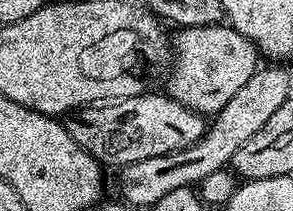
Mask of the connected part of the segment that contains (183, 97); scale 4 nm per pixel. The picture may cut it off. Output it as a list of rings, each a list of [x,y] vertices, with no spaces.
[[[216,25],[214,27],[180,27],[169,39],[169,47],[173,52],[173,62],[169,67],[169,74],[166,76],[166,94],[177,100],[181,105],[193,109],[197,114],[204,117],[214,117],[219,114],[219,110],[253,77],[253,73],[261,66],[261,56],[255,44],[241,33],[237,33],[230,25]]]

